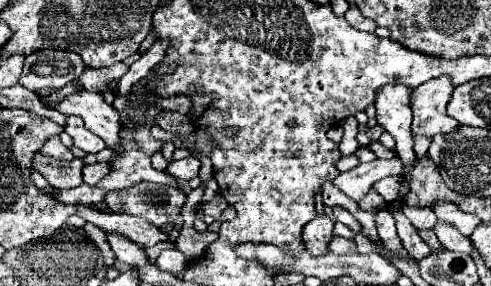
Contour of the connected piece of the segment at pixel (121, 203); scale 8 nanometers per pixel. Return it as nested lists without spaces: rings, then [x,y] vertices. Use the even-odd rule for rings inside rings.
[[[137,183],[131,189],[115,191],[105,197],[105,205],[113,213],[145,217],[153,225],[163,227],[181,215],[185,195],[173,187],[157,183]]]

